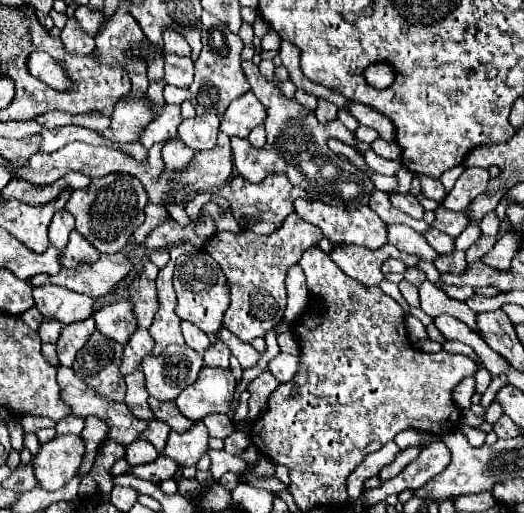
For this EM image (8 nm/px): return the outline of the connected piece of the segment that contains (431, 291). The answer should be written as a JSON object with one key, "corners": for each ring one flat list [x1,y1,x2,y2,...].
{"corners":[[423,281,421,283,421,287,419,287,419,301,421,301,421,309,427,315,439,317,441,313,447,313,447,315,453,315,459,321,463,321,467,327,475,329,475,311,471,311,465,303,447,297,431,281]]}

